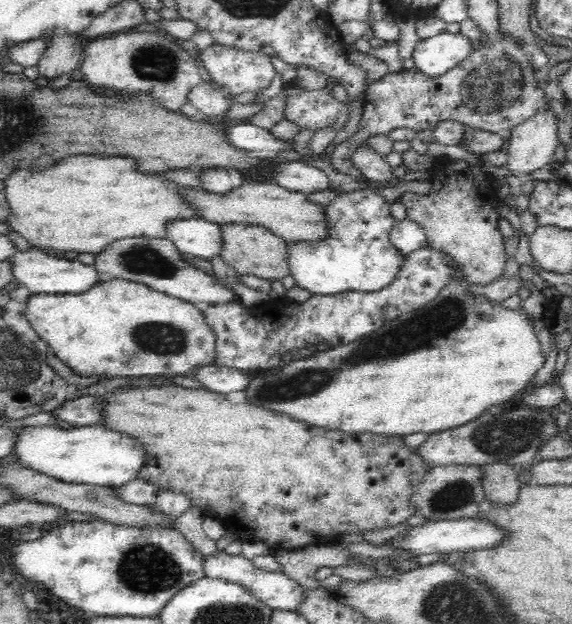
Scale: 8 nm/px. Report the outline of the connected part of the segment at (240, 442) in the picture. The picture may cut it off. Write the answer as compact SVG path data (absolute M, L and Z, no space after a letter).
M174 383L150 385L137 389L114 388L101 398L101 409L99 410L100 425L108 427L110 430L123 432L126 436L131 436L144 445L148 462L142 470L138 470L138 476L144 482L157 486L157 488L169 490L174 494L181 494L189 500L192 507L199 508L214 520L220 520L221 525L227 531L239 533L242 540L260 540L268 547L274 546L282 550L294 551L308 545L324 545L326 540L340 536L340 534L343 536L350 532L357 533L358 531L395 526L402 523L411 514L416 514L416 509L410 505L410 496L414 492L414 487L424 480L430 468L424 458L421 458L417 449L411 450L402 444L401 435L370 434L370 432L352 435L345 434L346 432L326 432L316 426L308 428L302 422L292 422L290 418L290 416L276 416L276 411L272 411L268 407L252 406L248 402L234 403L226 399L224 394L216 394L202 388L187 389Z

